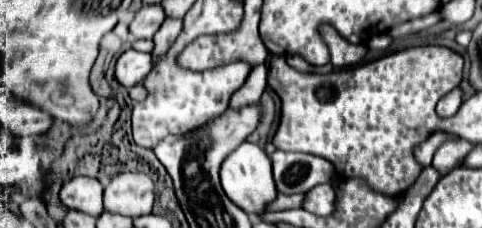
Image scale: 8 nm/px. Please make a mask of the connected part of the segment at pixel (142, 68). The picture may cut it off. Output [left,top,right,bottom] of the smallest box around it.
[115,50,151,88]

